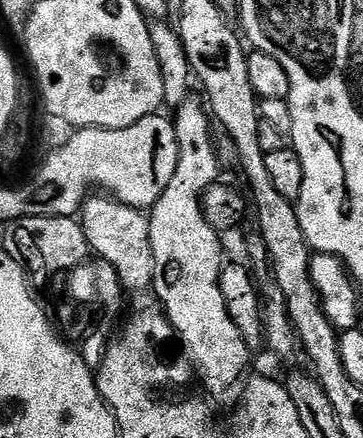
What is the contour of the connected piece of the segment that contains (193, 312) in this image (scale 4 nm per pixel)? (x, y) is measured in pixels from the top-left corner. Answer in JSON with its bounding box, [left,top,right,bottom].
[148,101,251,397]

